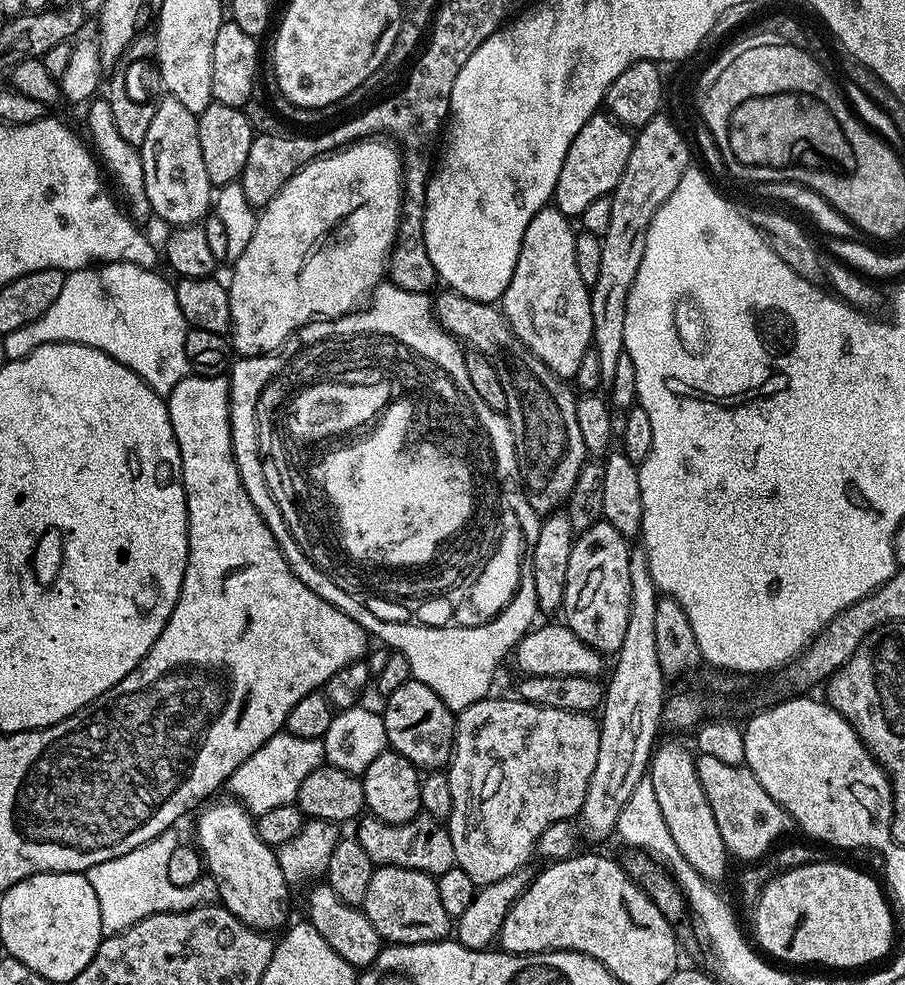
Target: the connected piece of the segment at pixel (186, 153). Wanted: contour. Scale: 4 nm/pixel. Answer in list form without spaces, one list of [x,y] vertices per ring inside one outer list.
[[[144,138],[140,145],[140,157],[147,201],[151,204],[154,216],[162,218],[170,226],[192,226],[209,215],[213,205],[214,185],[208,179],[206,166],[203,165],[199,140],[147,140]]]

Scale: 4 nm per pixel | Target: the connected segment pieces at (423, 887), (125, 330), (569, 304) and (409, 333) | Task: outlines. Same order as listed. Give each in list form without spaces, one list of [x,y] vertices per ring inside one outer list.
[[[379,867],[373,871],[370,878],[370,890],[366,890],[366,898],[362,905],[362,911],[366,918],[370,918],[370,926],[378,930],[381,941],[397,946],[406,944],[437,944],[440,940],[449,939],[454,928],[453,917],[446,914],[446,909],[442,906],[442,901],[438,898],[438,886],[435,879],[425,875],[424,872],[414,872],[405,868]]]
[[[124,261],[112,264],[89,266],[65,277],[62,294],[58,296],[46,314],[18,330],[5,333],[2,350],[4,358],[17,360],[26,357],[38,345],[49,343],[74,343],[90,345],[102,349],[118,362],[134,370],[160,396],[167,397],[174,386],[191,375],[189,360],[186,356],[185,340],[190,325],[181,307],[178,306],[175,285],[158,275],[157,271],[134,266]]]
[[[545,206],[541,212],[534,214],[522,238],[512,281],[510,286],[506,286],[502,297],[502,311],[508,327],[555,376],[565,382],[571,381],[571,376],[578,375],[584,359],[587,356],[589,359],[594,331],[591,318],[592,293],[589,285],[584,284],[581,275],[578,274],[578,265],[575,261],[577,233],[572,230],[572,224],[573,221],[554,206]]]
[[[396,290],[393,293],[393,301],[387,300],[384,296],[377,298],[376,304],[374,304],[377,322],[383,325],[388,332],[399,335],[401,340],[418,346],[428,356],[440,361],[440,364],[452,372],[456,380],[459,381],[461,390],[471,389],[472,382],[468,373],[470,364],[467,359],[464,361],[464,352],[460,349],[461,341],[453,336],[438,319],[437,313],[434,311],[434,300],[431,300],[433,297],[422,292],[403,293]]]

